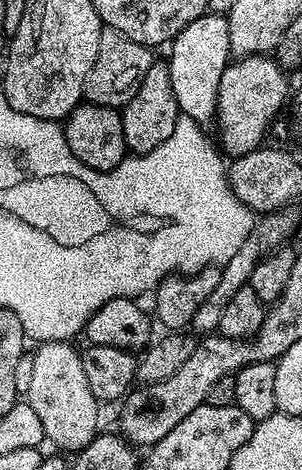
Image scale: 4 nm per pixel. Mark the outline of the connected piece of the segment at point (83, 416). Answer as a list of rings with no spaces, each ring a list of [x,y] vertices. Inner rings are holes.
[[[44,341],[37,346],[36,351],[32,353],[32,383],[28,383],[28,391],[24,394],[25,400],[32,407],[32,411],[36,411],[36,416],[40,419],[40,424],[44,427],[44,435],[46,441],[49,444],[59,445],[62,449],[74,449],[73,451],[81,451],[90,444],[92,438],[97,437],[100,432],[100,426],[98,426],[98,408],[100,408],[100,402],[98,398],[92,395],[92,387],[88,387],[88,375],[84,375],[84,363],[82,362],[82,354],[76,348],[73,349],[73,344],[64,341]]]

